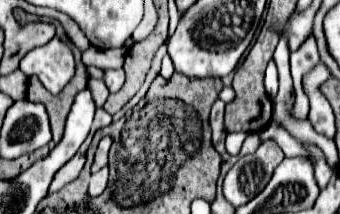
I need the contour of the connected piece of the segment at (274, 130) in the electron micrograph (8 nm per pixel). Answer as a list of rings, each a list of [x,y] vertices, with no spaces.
[[[272,119],[266,128],[258,132],[258,135],[260,136],[261,142],[269,139],[275,140],[278,146],[282,148],[286,157],[302,156],[312,162],[312,159],[304,146],[288,131],[280,127],[275,120]]]

